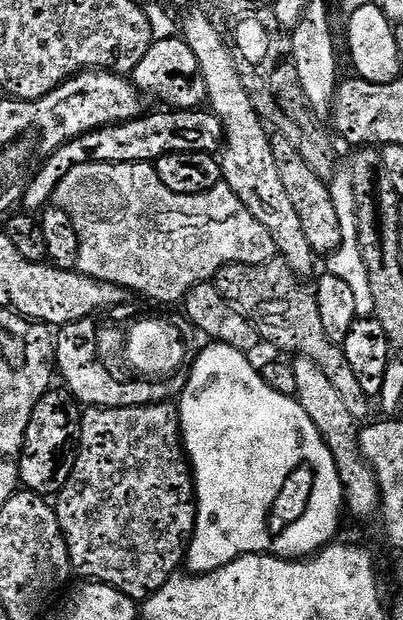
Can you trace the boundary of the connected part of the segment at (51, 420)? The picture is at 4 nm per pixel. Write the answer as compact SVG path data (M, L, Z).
M68 389L50 390L41 397L31 412L23 448L16 459L21 470L21 486L33 494L56 496L67 484L73 471L73 459L79 445L82 407Z

